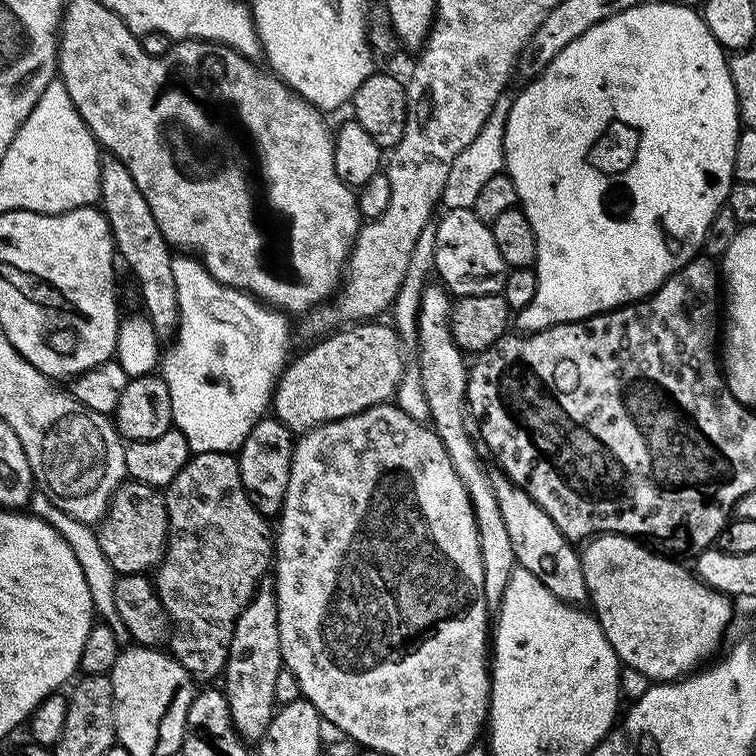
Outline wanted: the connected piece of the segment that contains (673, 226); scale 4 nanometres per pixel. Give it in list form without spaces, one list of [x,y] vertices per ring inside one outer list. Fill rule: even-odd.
[[[646,2],[642,6],[626,10],[622,14],[614,14],[610,18],[606,18],[598,26],[590,26],[590,30],[586,30],[586,34],[574,38],[574,42],[570,42],[570,46],[566,46],[566,50],[562,50],[562,54],[558,54],[558,58],[554,58],[550,62],[550,66],[546,66],[544,72],[529,79],[525,83],[528,85],[520,93],[515,93],[505,128],[504,168],[508,176],[514,178],[514,186],[518,190],[518,198],[520,199],[519,207],[524,209],[526,218],[530,218],[530,226],[534,226],[534,238],[538,238],[538,254],[534,265],[538,278],[538,290],[534,293],[530,306],[526,306],[521,312],[515,313],[514,316],[515,327],[517,324],[520,327],[517,329],[521,333],[541,332],[555,324],[569,324],[575,320],[585,320],[591,316],[596,316],[599,312],[609,312],[611,308],[621,308],[624,304],[632,304],[636,300],[642,300],[652,292],[657,292],[676,271],[685,268],[690,261],[701,255],[704,239],[710,230],[710,222],[714,222],[718,210],[728,203],[728,195],[734,183],[734,146],[738,142],[738,134],[742,127],[740,107],[736,101],[736,84],[730,78],[728,62],[729,57],[726,55],[725,49],[721,48],[714,38],[714,34],[710,34],[703,15],[697,9],[695,12],[694,9],[687,8],[684,4],[652,4],[652,2]]]

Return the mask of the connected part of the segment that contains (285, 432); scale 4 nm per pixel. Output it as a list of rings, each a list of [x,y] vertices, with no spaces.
[[[265,415],[246,434],[242,446],[235,453],[238,462],[238,474],[242,474],[242,486],[250,498],[250,502],[269,518],[279,517],[284,499],[286,486],[290,486],[290,462],[292,461],[292,445],[294,433],[275,415]]]

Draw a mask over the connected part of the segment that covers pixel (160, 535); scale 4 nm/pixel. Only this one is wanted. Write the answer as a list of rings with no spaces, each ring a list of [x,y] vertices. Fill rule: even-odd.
[[[131,478],[125,479],[112,495],[106,514],[98,521],[96,537],[102,554],[106,554],[110,566],[114,566],[120,576],[139,576],[155,569],[164,559],[168,544],[168,511],[163,491]]]

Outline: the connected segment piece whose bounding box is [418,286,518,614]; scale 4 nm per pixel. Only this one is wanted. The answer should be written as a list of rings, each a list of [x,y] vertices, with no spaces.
[[[433,286],[426,287],[421,296],[418,339],[418,347],[420,346],[418,365],[421,374],[421,384],[425,390],[425,396],[429,400],[431,427],[434,429],[438,439],[446,446],[446,452],[450,454],[450,460],[454,462],[456,473],[462,478],[462,482],[466,486],[468,497],[472,503],[472,509],[476,514],[476,525],[478,526],[480,545],[482,546],[486,606],[488,607],[489,613],[495,614],[499,612],[502,606],[502,598],[506,594],[506,586],[510,582],[510,574],[518,565],[514,558],[514,546],[510,546],[510,537],[506,535],[506,522],[502,522],[502,513],[498,510],[498,498],[494,498],[492,478],[489,469],[484,469],[484,464],[480,461],[479,454],[476,453],[477,441],[474,439],[474,436],[474,441],[472,441],[472,436],[468,433],[468,424],[470,428],[470,409],[466,403],[466,397],[468,394],[468,370],[470,364],[466,359],[465,353],[461,352],[459,346],[454,342],[452,331],[450,330],[453,301],[450,299],[449,293],[445,291],[443,287],[435,287],[436,288],[433,288]]]

